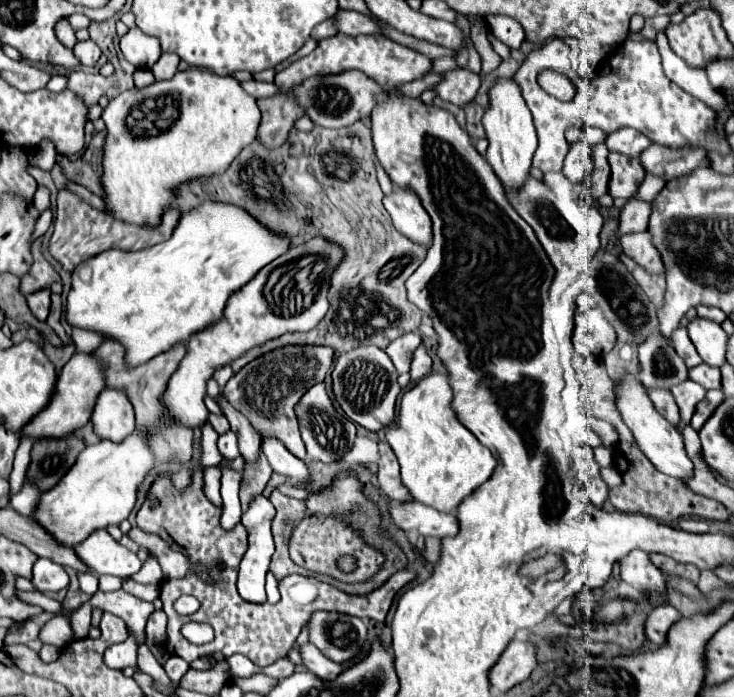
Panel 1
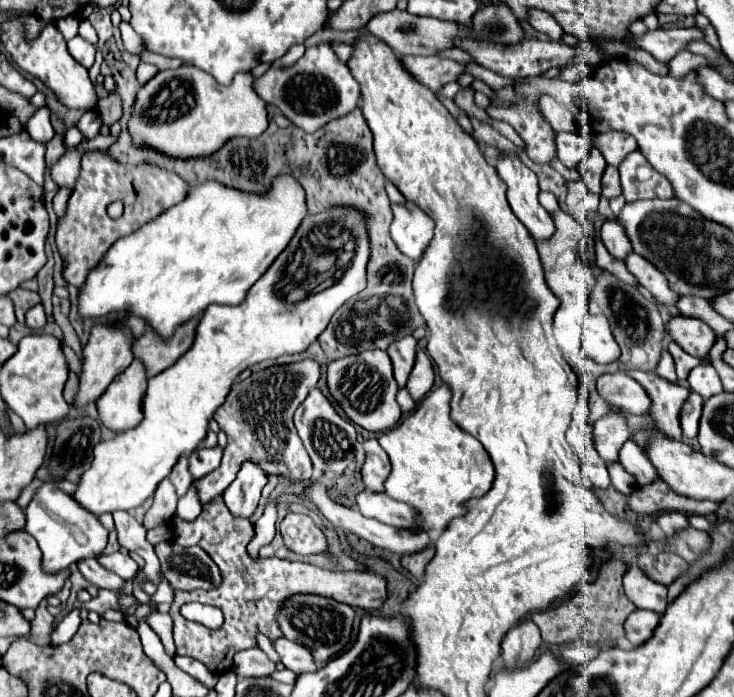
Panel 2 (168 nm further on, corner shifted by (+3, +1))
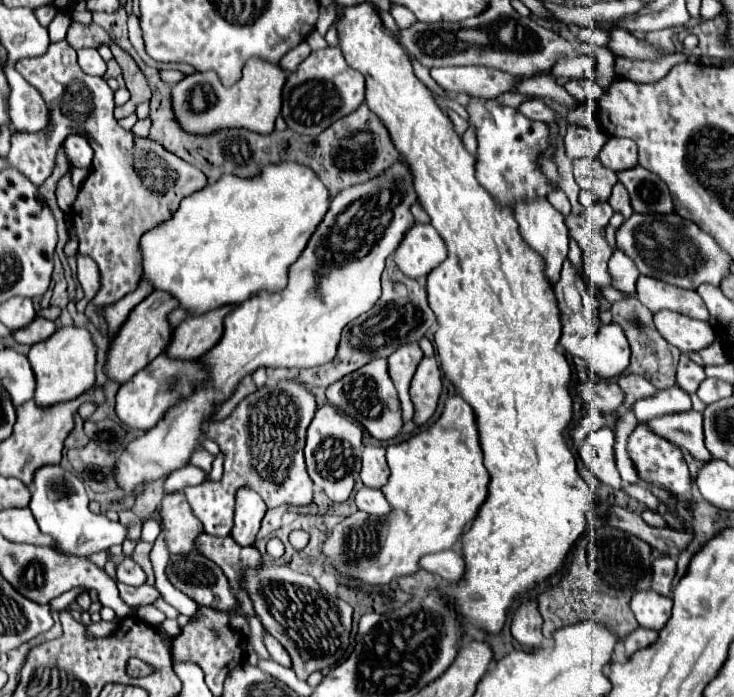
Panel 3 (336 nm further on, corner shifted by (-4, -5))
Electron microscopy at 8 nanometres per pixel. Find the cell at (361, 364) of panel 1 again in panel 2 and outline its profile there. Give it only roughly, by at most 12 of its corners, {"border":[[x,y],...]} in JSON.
{"border":[[383,350],[327,366],[349,420],[387,432],[403,412]]}

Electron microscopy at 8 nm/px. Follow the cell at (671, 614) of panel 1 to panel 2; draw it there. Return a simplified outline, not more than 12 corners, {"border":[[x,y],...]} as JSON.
{"border":[[635,610],[625,622],[633,646],[651,638],[659,614]]}

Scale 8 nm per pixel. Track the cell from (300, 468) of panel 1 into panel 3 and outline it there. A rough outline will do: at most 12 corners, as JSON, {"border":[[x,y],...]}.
{"border":[[454,550],[422,556],[420,568],[456,582],[464,560]]}

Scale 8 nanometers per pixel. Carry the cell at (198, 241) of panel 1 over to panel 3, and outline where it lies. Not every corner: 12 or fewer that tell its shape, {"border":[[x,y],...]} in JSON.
{"border":[[294,162],[222,176],[140,240],[190,316],[280,292],[328,210]]}

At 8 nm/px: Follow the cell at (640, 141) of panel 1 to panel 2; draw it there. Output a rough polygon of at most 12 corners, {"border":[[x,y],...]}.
{"border":[[613,130],[595,134],[593,146],[619,166],[637,150],[635,138]]}

